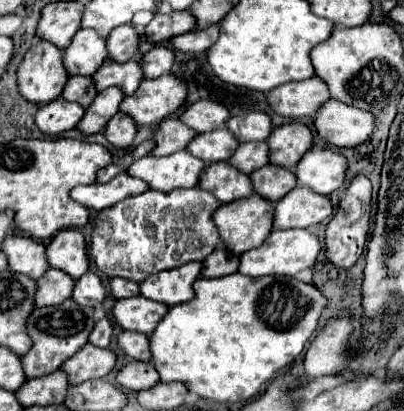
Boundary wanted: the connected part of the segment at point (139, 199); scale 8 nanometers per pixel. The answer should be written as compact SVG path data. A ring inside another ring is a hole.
M199 187L173 189L169 193L149 189L95 215L89 257L107 277L123 277L137 283L153 273L189 261L203 261L213 249L223 247L211 221L219 205L211 193Z

